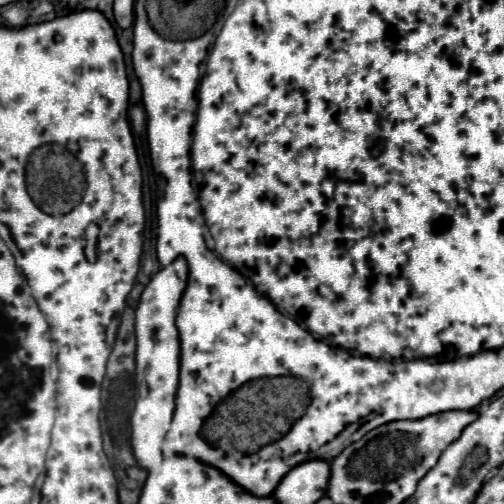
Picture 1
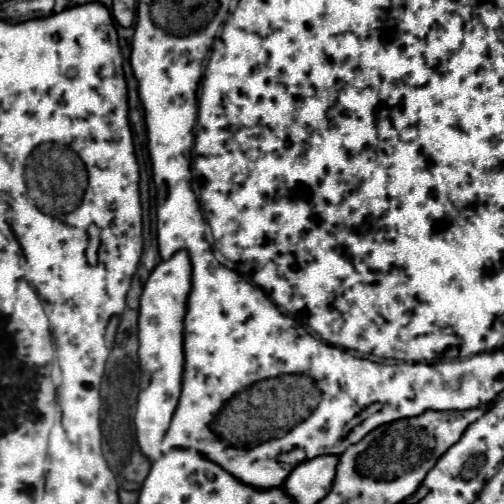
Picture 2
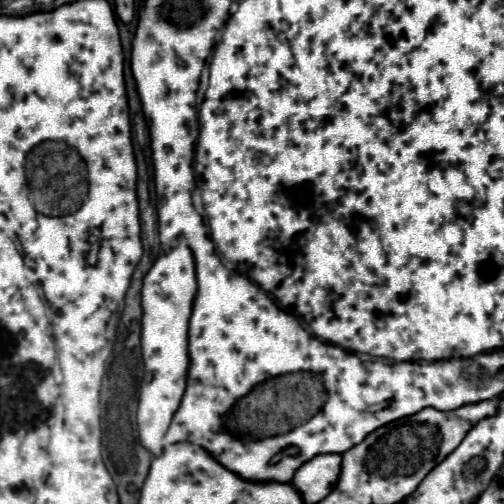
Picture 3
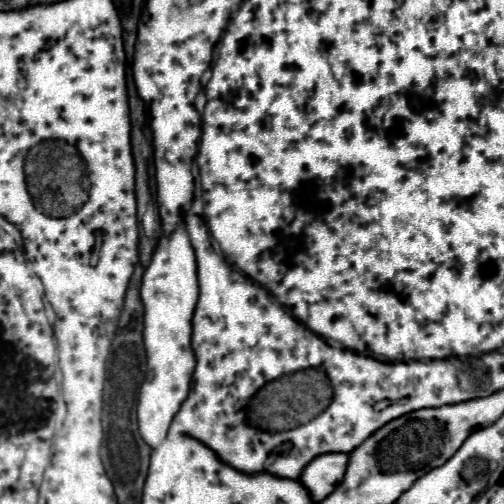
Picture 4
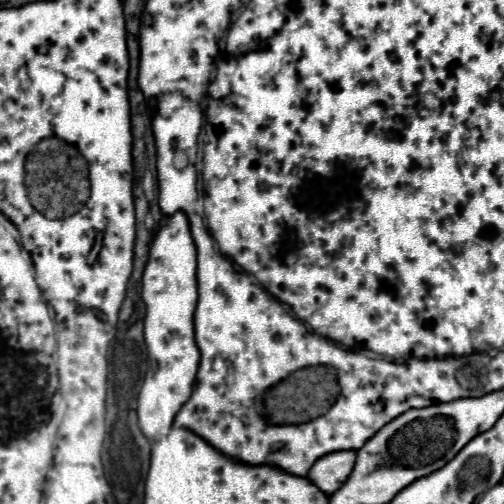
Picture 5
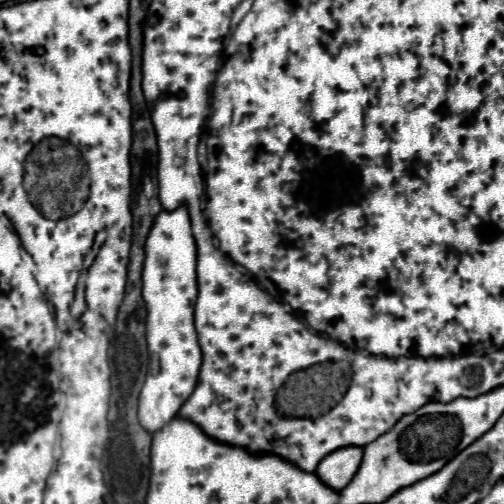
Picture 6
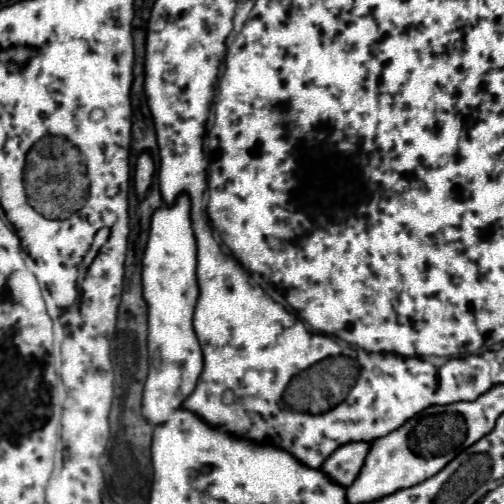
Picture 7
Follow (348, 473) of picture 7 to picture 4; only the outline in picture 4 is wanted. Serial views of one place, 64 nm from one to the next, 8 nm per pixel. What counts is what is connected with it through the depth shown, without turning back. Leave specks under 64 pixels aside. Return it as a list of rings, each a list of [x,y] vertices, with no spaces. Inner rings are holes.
[[[322,454],[316,456],[308,468],[304,468],[304,476],[300,476],[300,482],[308,488],[314,502],[322,502],[326,496],[330,496],[344,480],[344,472],[348,466],[348,454]]]

